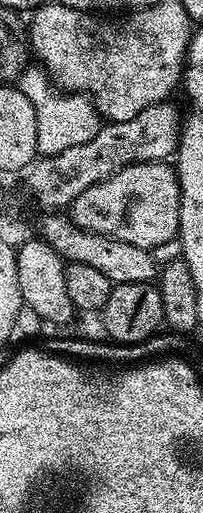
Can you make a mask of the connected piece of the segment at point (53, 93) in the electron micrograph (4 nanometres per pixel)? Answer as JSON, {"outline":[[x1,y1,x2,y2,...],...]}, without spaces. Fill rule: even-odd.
{"outline":[[26,65,18,79,18,87,34,106,37,116,37,148,41,155,66,152,66,148,74,148,74,144,86,144,94,140,94,136,98,136,102,119,96,111,96,103,86,94,77,94,53,86,43,66]]}

